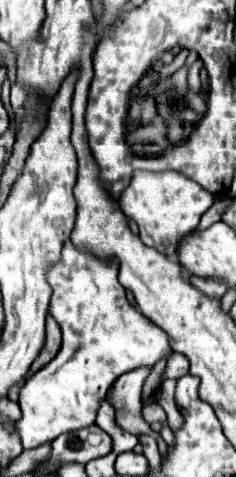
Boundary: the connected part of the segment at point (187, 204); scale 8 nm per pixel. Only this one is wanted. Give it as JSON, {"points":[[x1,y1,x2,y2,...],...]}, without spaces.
{"points":[[134,172,130,186,120,196,122,212,140,228,140,240,166,256,176,254,178,242,196,230,202,214,212,206,214,196,196,182,176,172]]}

